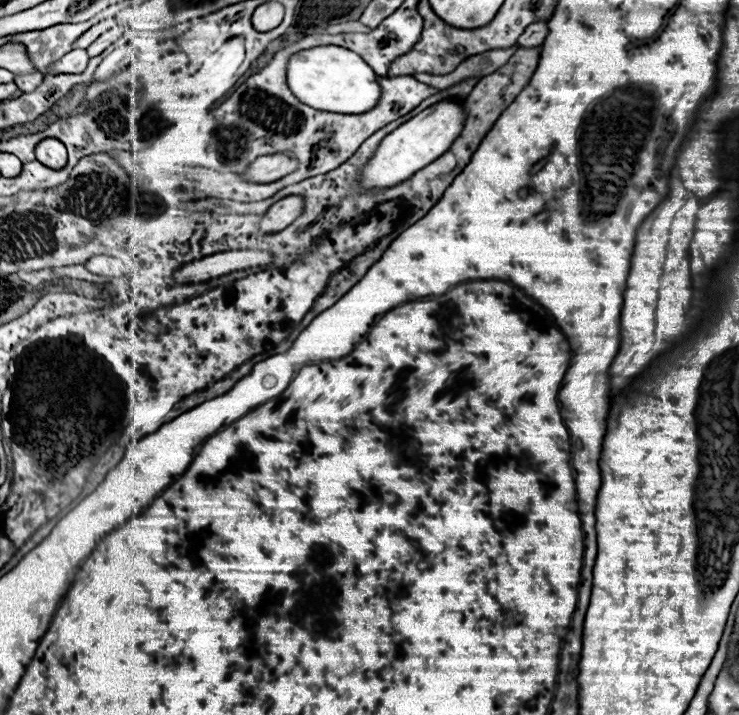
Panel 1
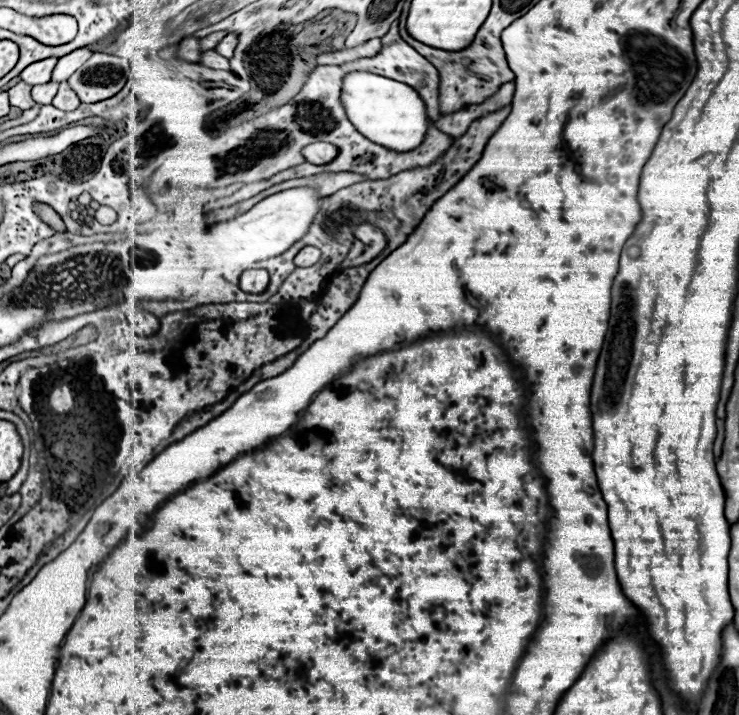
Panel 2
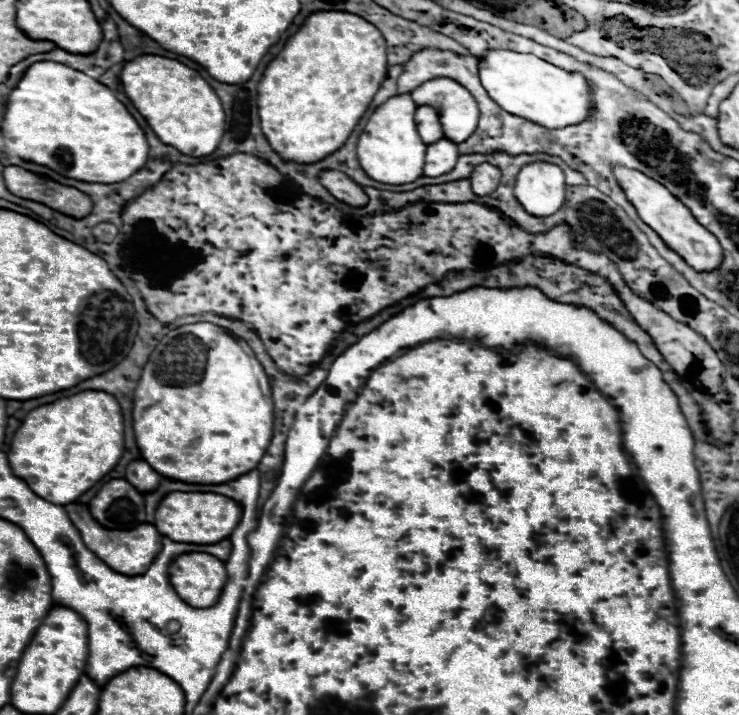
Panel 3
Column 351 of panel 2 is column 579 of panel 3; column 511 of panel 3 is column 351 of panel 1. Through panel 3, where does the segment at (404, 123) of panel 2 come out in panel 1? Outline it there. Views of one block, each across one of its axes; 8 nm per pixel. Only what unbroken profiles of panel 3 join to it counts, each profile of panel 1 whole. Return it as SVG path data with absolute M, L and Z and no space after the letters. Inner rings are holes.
M316 46L300 50L288 60L286 82L302 104L324 112L362 114L380 98L380 86L374 70L370 70L370 66L366 66L358 54L342 46Z

